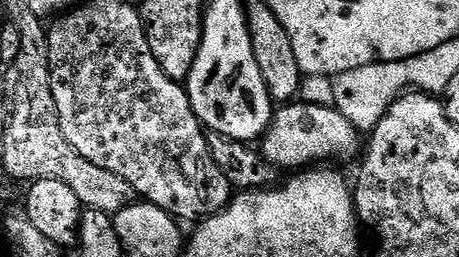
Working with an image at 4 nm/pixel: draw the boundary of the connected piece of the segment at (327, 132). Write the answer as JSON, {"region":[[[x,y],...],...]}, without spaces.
{"region":[[[295,101],[279,106],[275,110],[270,127],[260,140],[262,156],[273,167],[285,169],[306,169],[311,165],[325,164],[326,159],[354,159],[360,155],[360,132],[333,106],[321,107],[318,103]]]}

